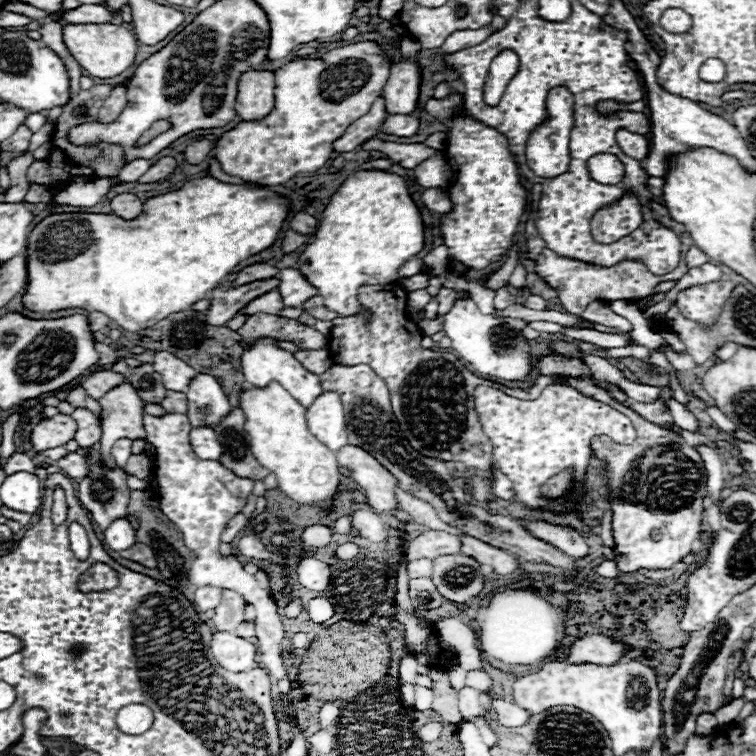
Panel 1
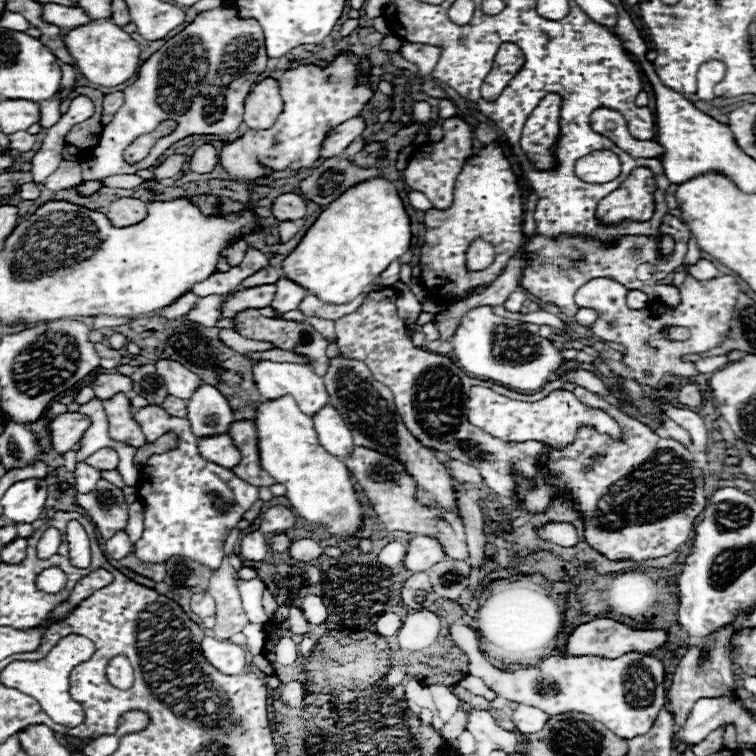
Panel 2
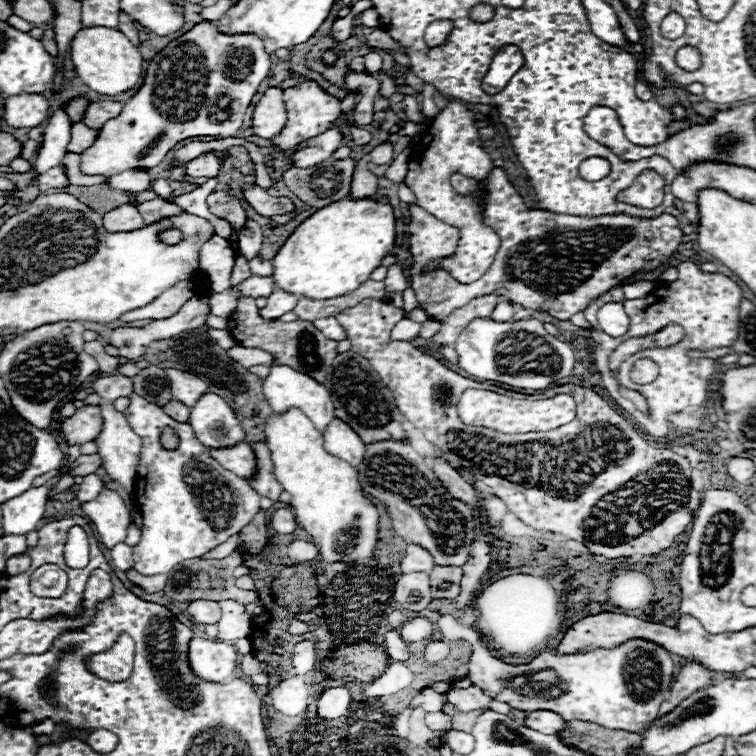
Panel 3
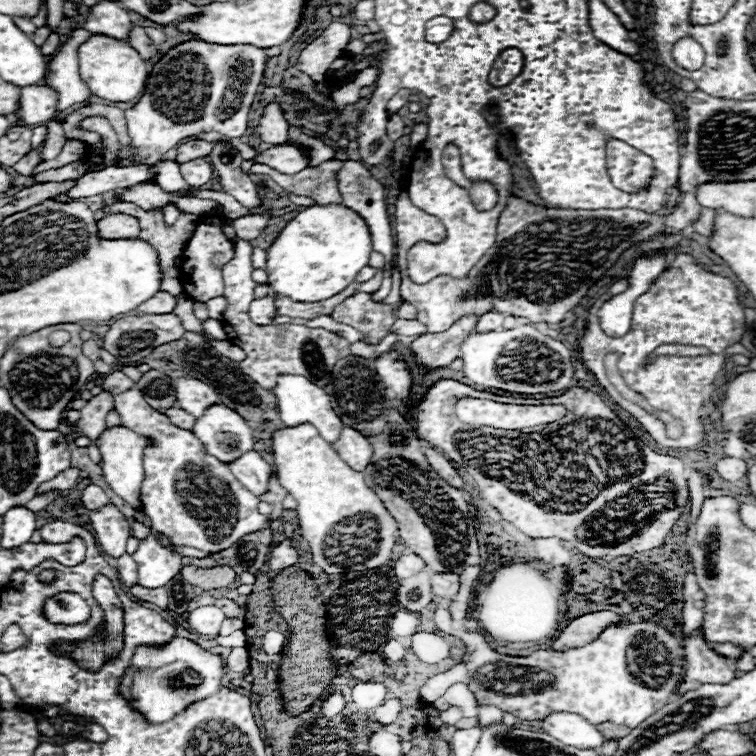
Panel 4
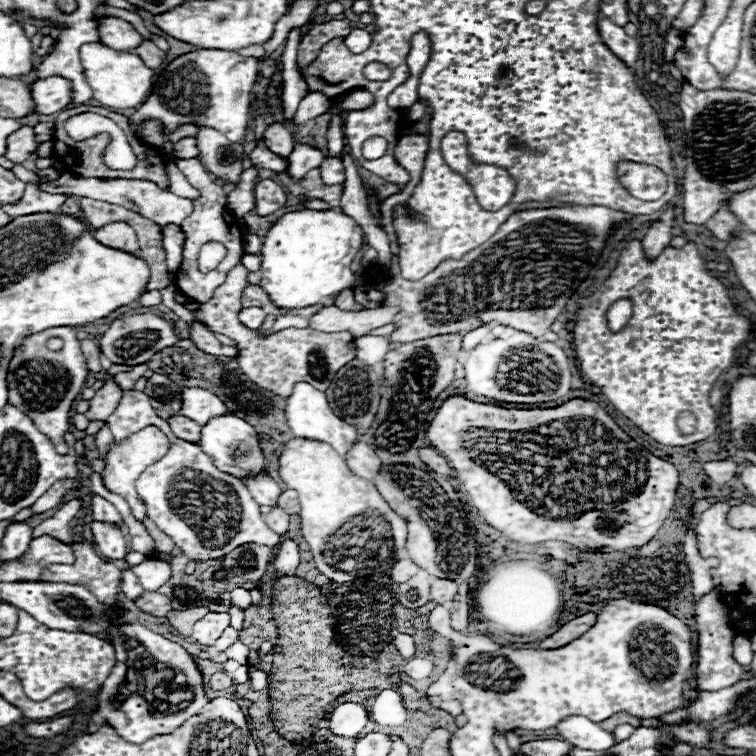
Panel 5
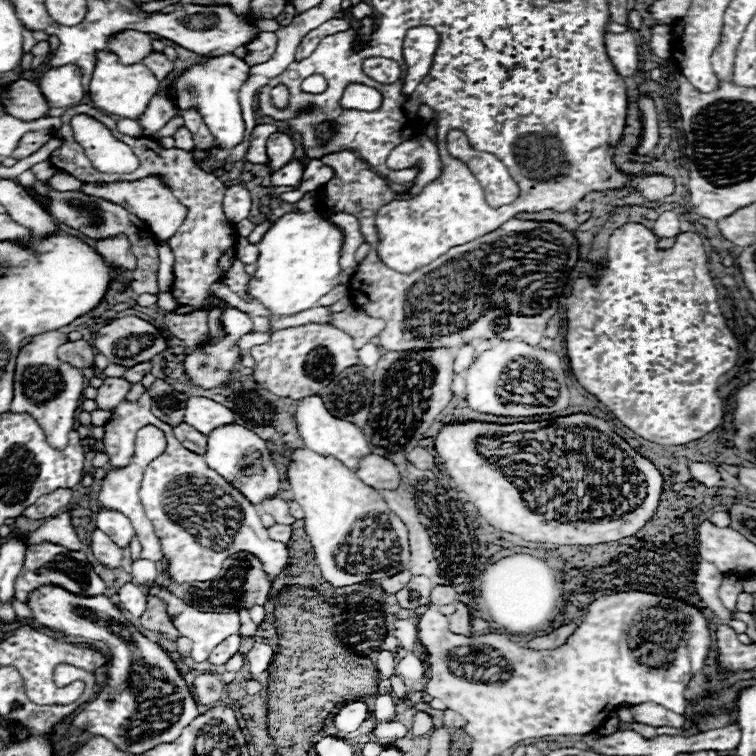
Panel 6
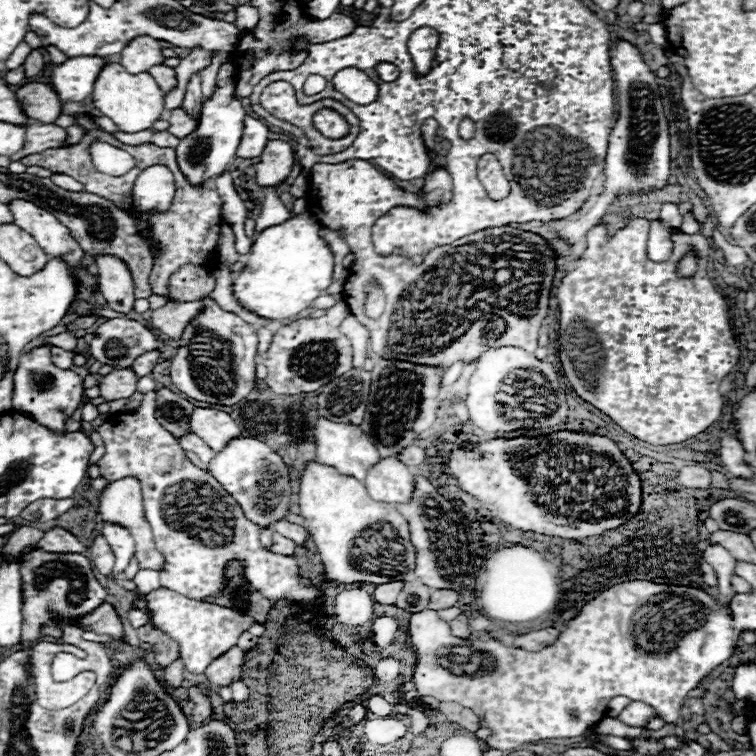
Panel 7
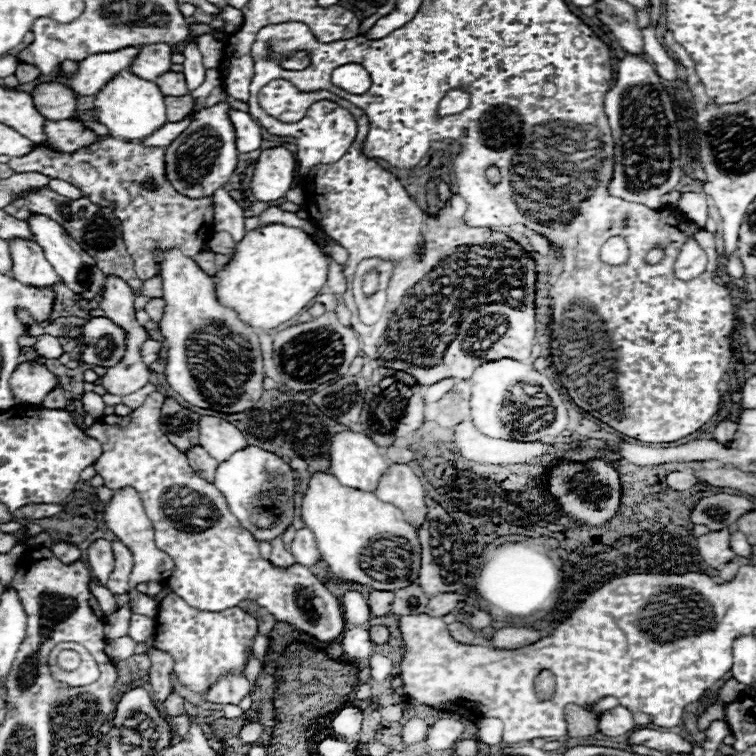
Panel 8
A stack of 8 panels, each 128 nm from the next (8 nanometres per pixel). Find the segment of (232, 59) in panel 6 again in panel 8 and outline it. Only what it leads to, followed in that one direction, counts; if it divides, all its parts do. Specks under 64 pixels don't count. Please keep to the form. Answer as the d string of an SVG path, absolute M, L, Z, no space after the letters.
M218 102L212 108L204 108L196 114L190 126L166 148L166 178L172 186L188 198L204 198L224 186L238 164L236 132L230 122L228 102Z

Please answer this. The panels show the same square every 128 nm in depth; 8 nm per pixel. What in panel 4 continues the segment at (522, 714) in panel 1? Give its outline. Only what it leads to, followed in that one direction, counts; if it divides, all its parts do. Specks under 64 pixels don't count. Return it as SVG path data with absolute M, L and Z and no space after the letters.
M570 712L548 714L548 718L544 718L540 722L540 726L546 734L550 734L550 736L554 736L554 738L562 740L564 744L570 744L570 746L598 748L604 744L604 738L596 730L596 726L586 722L578 714L570 714Z

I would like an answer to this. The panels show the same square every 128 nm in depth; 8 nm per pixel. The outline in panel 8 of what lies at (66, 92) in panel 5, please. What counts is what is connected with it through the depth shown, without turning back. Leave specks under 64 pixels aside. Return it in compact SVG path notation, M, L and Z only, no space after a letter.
M124 48L108 54L92 54L78 64L74 74L66 76L66 86L74 90L76 96L94 96L108 80L112 80L118 72L128 70L138 56L138 48Z

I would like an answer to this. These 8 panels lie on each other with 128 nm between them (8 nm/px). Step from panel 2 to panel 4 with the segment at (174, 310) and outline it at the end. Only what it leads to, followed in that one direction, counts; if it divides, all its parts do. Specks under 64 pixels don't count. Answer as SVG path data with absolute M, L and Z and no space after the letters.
M158 292L140 306L142 314L170 314L176 308L176 296L168 292Z

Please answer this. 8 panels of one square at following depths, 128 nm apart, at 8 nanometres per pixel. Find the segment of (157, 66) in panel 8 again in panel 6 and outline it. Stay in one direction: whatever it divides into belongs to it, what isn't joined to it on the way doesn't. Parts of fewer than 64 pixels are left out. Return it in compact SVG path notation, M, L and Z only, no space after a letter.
M124 30L116 34L116 38L112 38L108 50L118 54L122 64L134 64L134 62L142 62L142 58L150 54L154 48L152 48L150 34L140 34L136 30Z

